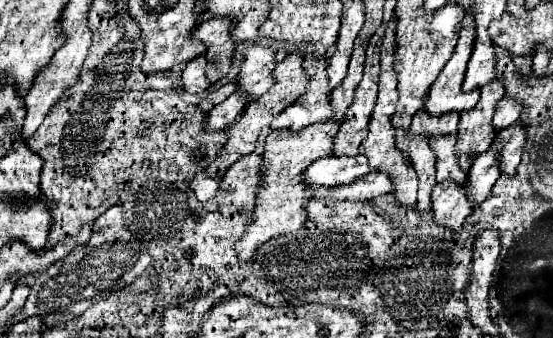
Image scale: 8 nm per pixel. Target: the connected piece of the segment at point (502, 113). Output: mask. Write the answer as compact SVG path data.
M503 96L501 102L497 102L497 110L493 116L495 132L511 126L511 122L517 122L521 118L521 110L523 110L521 100L515 100L513 96Z

